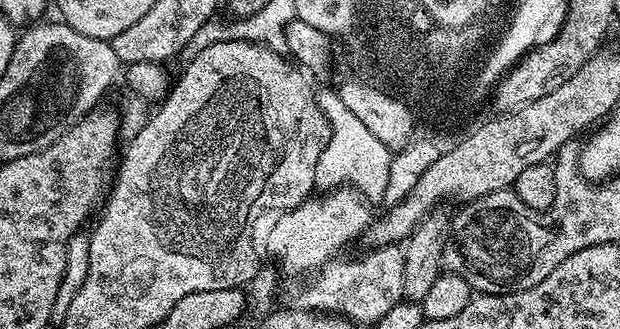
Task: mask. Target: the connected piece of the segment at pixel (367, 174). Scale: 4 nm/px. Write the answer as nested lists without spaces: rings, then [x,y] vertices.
[[[322,88],[316,100],[330,122],[331,136],[328,146],[321,152],[314,171],[314,184],[320,193],[328,193],[342,188],[355,189],[368,203],[380,203],[389,184],[392,151],[376,137],[357,114],[341,101],[336,89]]]

